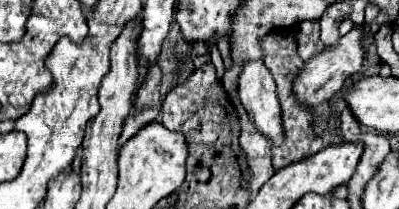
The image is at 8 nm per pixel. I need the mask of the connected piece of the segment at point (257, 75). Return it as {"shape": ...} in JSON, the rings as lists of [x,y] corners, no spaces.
{"shape":[[[246,60],[240,66],[238,94],[250,120],[276,146],[282,144],[280,102],[270,70],[262,60]]]}

